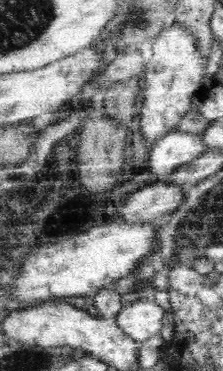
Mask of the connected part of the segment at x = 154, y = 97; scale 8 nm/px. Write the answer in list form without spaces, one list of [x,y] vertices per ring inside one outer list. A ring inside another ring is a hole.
[[[173,24],[158,34],[152,47],[152,58],[145,67],[145,90],[138,111],[141,137],[148,148],[151,148],[151,143],[173,132],[179,121],[183,121],[183,117],[191,110],[193,93],[199,89],[207,68],[207,61],[196,52],[195,38],[186,29]]]

